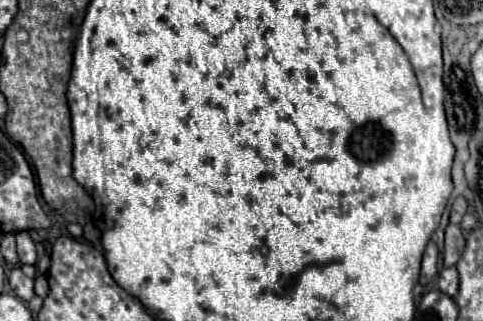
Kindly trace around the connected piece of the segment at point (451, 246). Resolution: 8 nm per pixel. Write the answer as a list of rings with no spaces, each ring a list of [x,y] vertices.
[[[448,225],[446,227],[446,245],[444,245],[444,267],[452,267],[460,255],[464,251],[464,235],[462,235],[462,229],[458,225]]]

